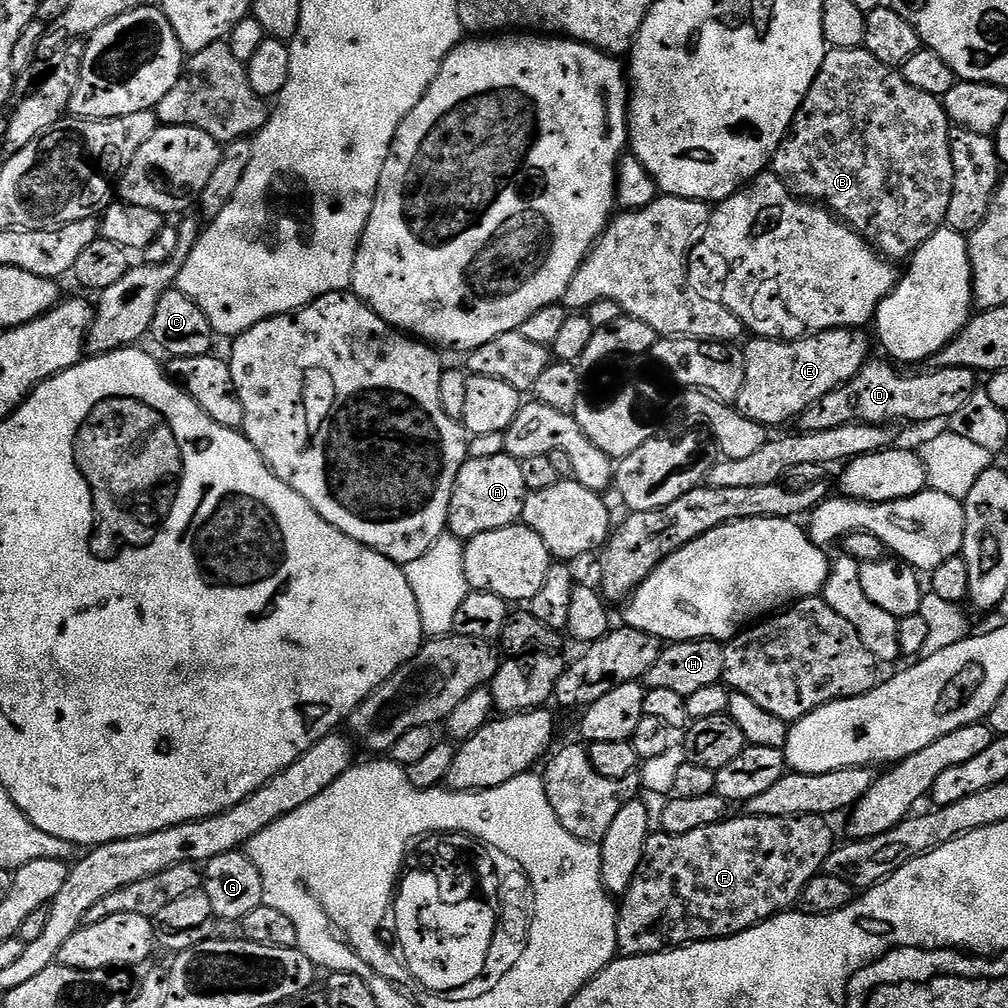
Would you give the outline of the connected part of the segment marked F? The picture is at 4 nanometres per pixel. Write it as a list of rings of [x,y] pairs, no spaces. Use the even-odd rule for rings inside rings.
[[[747,814],[741,820],[725,818],[714,826],[706,826],[702,830],[690,830],[690,834],[649,835],[642,862],[638,866],[638,874],[634,874],[634,882],[630,882],[630,890],[622,897],[616,914],[616,951],[620,956],[649,956],[655,952],[666,952],[670,948],[678,948],[686,944],[697,944],[700,940],[725,940],[728,936],[736,936],[739,932],[750,930],[763,920],[789,911],[799,901],[802,890],[810,878],[821,875],[826,858],[834,850],[832,844],[832,828],[822,816],[791,816],[790,818],[758,818]]]

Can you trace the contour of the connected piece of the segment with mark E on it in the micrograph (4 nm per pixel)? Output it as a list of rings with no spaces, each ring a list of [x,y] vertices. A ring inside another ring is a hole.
[[[831,328],[805,335],[805,340],[749,339],[749,344],[742,348],[746,378],[734,402],[736,411],[769,430],[791,420],[793,423],[803,412],[826,398],[826,394],[848,384],[864,369],[870,359],[866,333],[854,328]]]

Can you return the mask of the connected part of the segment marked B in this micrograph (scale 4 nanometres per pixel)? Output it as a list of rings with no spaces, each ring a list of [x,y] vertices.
[[[833,48],[825,54],[820,73],[814,78],[802,106],[796,111],[787,136],[778,146],[776,153],[772,155],[770,168],[793,196],[827,208],[829,212],[843,220],[849,228],[854,229],[863,240],[868,241],[881,256],[892,262],[897,262],[896,260],[904,262],[920,249],[922,242],[926,242],[926,238],[930,238],[930,234],[945,227],[946,210],[950,210],[950,194],[954,190],[954,162],[950,158],[949,131],[950,121],[941,97],[925,94],[923,90],[910,86],[910,82],[906,82],[906,78],[900,75],[897,69],[887,68],[865,48],[855,48],[854,50]]]

